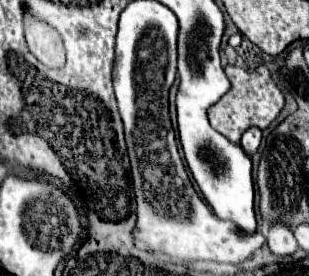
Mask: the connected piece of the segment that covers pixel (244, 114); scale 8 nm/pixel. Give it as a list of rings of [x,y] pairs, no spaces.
[[[261,64],[256,70],[244,70],[235,65],[227,65],[224,71],[232,82],[230,94],[222,96],[214,106],[210,106],[208,118],[210,118],[212,128],[216,128],[220,134],[224,134],[230,142],[238,144],[240,136],[248,128],[266,130],[278,118],[278,114],[284,108],[284,94],[274,84],[274,80],[270,78],[270,73],[264,64]]]

